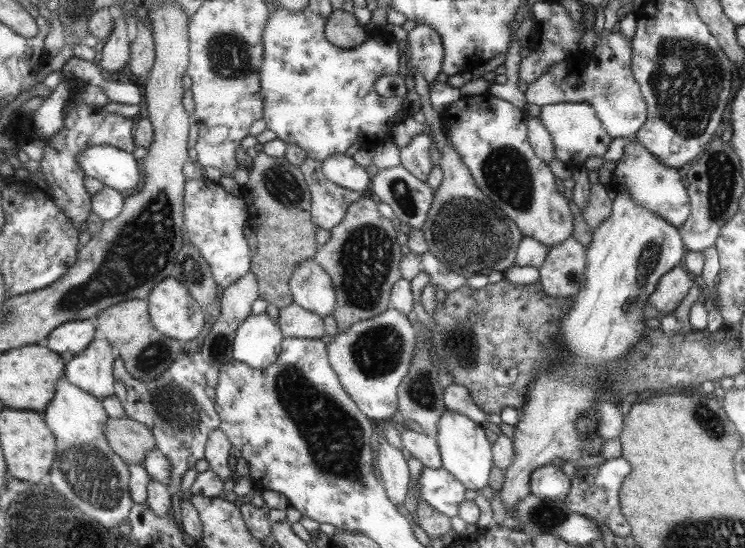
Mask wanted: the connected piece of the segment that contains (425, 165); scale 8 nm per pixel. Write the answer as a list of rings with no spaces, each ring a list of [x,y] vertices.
[[[424,132],[416,134],[414,140],[401,149],[401,165],[411,172],[418,180],[427,182],[428,174],[432,170],[430,162],[430,138]]]

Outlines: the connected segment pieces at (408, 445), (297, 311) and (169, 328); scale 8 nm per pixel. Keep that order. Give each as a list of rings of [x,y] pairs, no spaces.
[[[408,429],[401,434],[401,437],[402,447],[410,451],[413,458],[420,460],[424,467],[434,469],[443,467],[439,445],[434,437]]]
[[[293,302],[279,309],[279,326],[285,337],[320,339],[325,333],[324,319]]]
[[[170,276],[158,284],[147,298],[148,315],[154,329],[164,333],[167,338],[174,340],[194,340],[204,328],[204,314],[199,301],[191,295],[190,290],[183,282]]]

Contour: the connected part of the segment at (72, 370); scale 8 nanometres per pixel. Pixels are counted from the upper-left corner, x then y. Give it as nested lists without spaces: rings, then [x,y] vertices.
[[[99,335],[86,351],[67,363],[66,374],[72,384],[102,400],[115,396],[115,356],[110,341]]]

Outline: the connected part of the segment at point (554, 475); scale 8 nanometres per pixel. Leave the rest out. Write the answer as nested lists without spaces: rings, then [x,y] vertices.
[[[551,463],[536,468],[528,481],[531,494],[543,500],[565,501],[571,488],[571,478]]]

